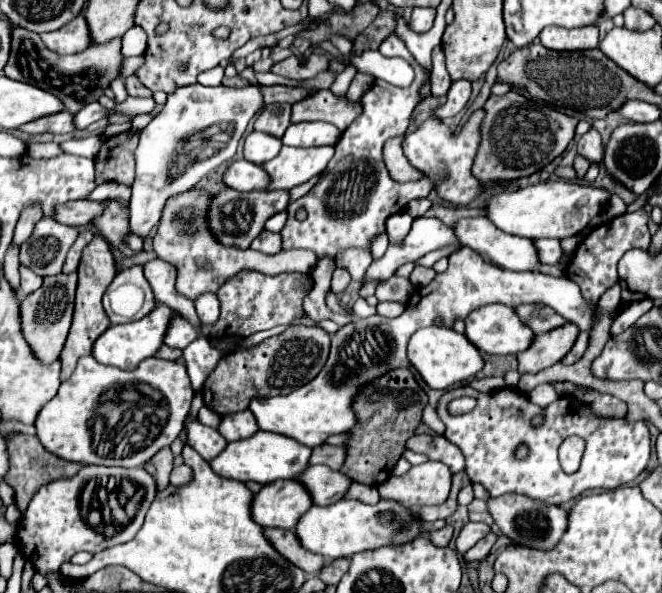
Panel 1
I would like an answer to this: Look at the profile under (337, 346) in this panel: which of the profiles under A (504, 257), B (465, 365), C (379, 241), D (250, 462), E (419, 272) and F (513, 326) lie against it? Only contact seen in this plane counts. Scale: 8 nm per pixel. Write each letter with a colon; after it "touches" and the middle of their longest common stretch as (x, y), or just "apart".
A: touches (496, 265)
B: touches (408, 341)
C: apart
D: touches (285, 437)
E: touches (426, 284)
F: touches (489, 304)

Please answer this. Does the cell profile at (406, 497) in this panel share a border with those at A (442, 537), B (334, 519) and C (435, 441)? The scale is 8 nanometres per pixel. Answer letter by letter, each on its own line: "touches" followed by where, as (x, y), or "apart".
A: apart
B: touches (399, 504)
C: touches (443, 463)

